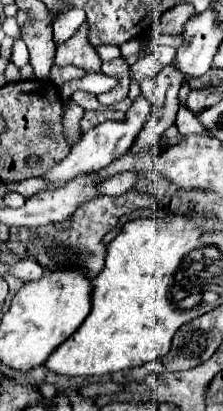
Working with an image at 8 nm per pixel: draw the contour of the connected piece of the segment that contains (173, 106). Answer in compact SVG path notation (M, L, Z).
M167 64L157 76L155 76L155 92L153 92L153 112L147 121L145 132L137 136L137 142L129 152L147 150L153 144L159 142L163 132L175 122L175 114L179 109L179 88L183 84L183 76Z

